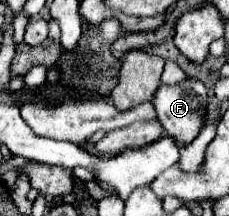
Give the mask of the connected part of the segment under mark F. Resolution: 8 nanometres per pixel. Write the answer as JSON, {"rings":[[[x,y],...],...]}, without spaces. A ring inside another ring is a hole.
{"rings":[[[187,80],[181,86],[161,86],[155,94],[153,106],[157,110],[157,120],[165,128],[165,132],[175,140],[179,148],[189,146],[199,132],[203,130],[203,120],[207,114],[207,88],[199,80]]]}

